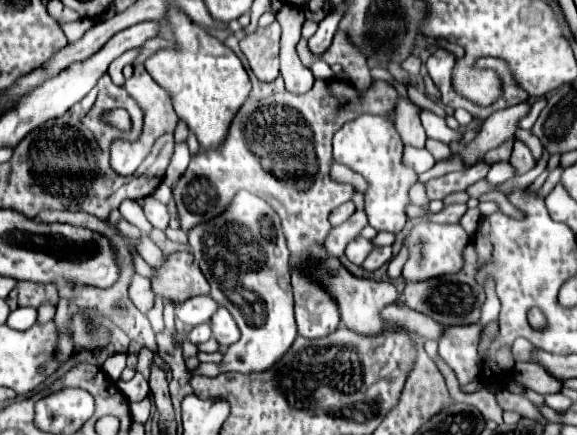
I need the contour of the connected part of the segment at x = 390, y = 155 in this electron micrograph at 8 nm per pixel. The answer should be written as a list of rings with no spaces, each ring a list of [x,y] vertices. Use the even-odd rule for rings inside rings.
[[[360,114],[358,118],[346,122],[334,134],[334,160],[362,174],[368,182],[368,190],[364,192],[364,210],[368,214],[368,224],[378,232],[400,232],[408,220],[406,208],[410,204],[410,188],[418,182],[418,174],[402,162],[404,144],[400,134],[396,132],[390,116],[376,114]]]

